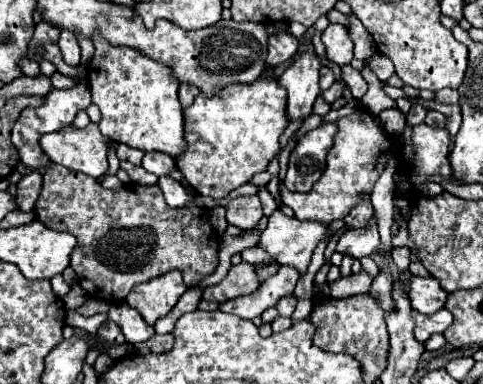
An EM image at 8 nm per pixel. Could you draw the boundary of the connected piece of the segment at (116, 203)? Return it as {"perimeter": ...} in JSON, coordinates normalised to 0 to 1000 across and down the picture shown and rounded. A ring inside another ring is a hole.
{"perimeter":[[[112,430],[91,451],[83,518],[75,529],[75,570],[87,576],[99,596],[137,602],[161,622],[145,664],[145,695],[157,706],[166,747],[178,758],[182,773],[195,779],[215,779],[228,789],[253,784],[286,737],[331,721],[356,701],[369,701],[381,721],[381,737],[389,747],[402,747],[427,716],[443,711],[443,701],[451,695],[455,617],[431,576],[431,549],[410,544],[406,534],[373,544],[352,539],[340,523],[340,508],[327,482],[319,487],[261,482],[248,497],[224,497],[195,461],[145,445],[128,430]]]}

